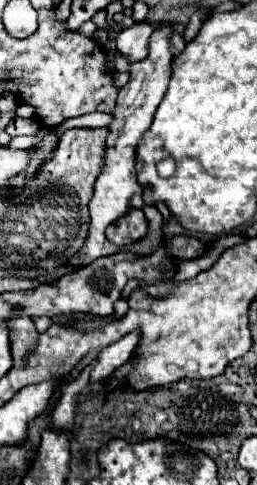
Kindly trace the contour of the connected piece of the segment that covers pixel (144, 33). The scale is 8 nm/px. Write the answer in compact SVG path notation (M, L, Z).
M147 22L133 24L125 28L117 38L117 52L125 56L129 62L139 62L147 56L147 44L153 28Z

